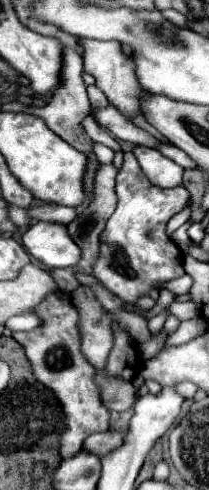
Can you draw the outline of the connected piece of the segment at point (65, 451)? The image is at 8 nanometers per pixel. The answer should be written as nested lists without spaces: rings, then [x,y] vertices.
[[[51,292],[37,306],[37,316],[41,318],[41,326],[29,334],[19,336],[19,340],[25,346],[25,352],[31,360],[35,378],[41,384],[49,386],[57,394],[59,402],[63,404],[63,410],[67,416],[67,422],[65,422],[67,428],[61,434],[61,450],[59,452],[61,452],[61,458],[71,458],[81,450],[81,446],[89,434],[93,434],[95,430],[109,428],[109,410],[103,406],[101,392],[95,384],[97,370],[81,354],[79,312],[77,312],[75,304],[67,298],[61,298],[55,292]]]

